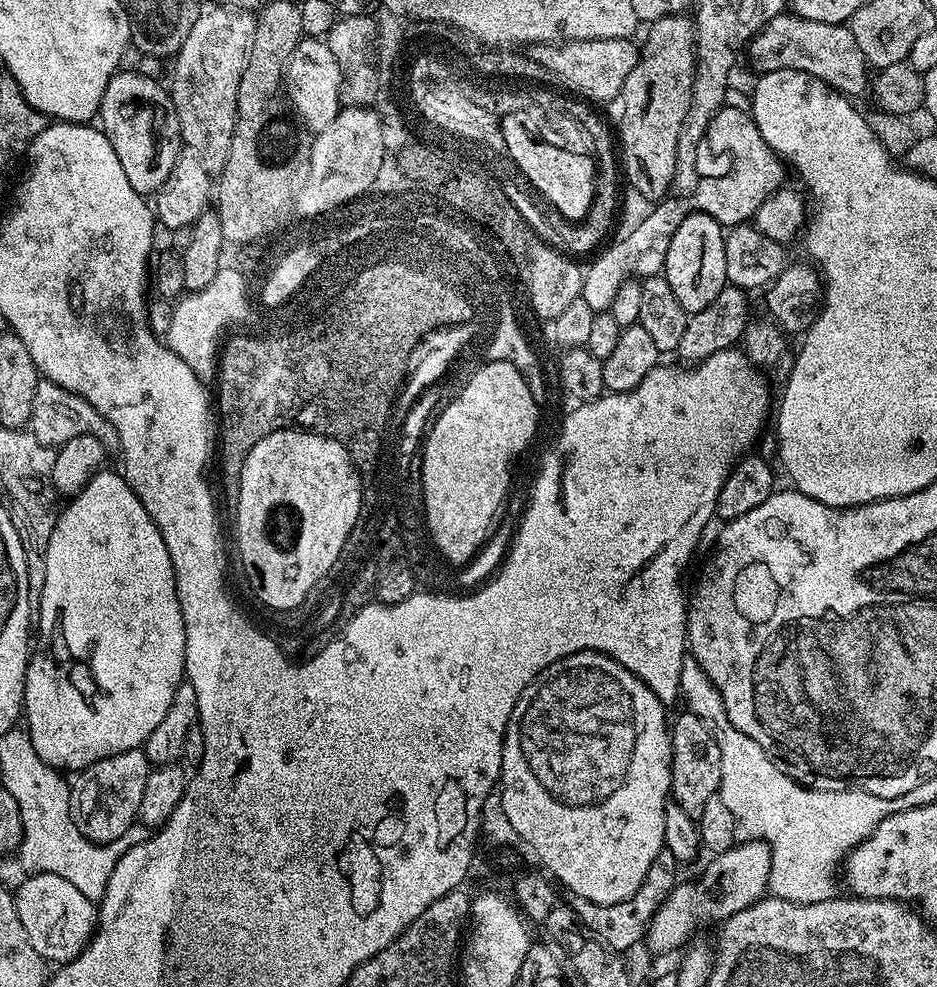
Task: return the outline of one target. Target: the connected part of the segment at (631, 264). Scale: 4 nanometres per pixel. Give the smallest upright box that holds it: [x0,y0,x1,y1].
[580,198,690,312]

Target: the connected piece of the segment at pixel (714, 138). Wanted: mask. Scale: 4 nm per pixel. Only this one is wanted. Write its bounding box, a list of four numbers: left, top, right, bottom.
[690,106,786,226]

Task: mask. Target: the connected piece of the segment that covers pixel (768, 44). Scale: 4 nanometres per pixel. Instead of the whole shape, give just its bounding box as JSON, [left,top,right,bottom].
[746,14,870,98]

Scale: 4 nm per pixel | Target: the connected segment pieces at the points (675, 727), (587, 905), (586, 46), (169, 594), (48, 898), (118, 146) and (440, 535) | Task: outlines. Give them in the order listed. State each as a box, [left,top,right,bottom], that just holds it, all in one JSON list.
[[670,710,722,821],[570,847,678,954],[536,38,638,105],[23,470,186,774],[14,872,97,966],[98,70,182,198],[422,361,542,560]]

